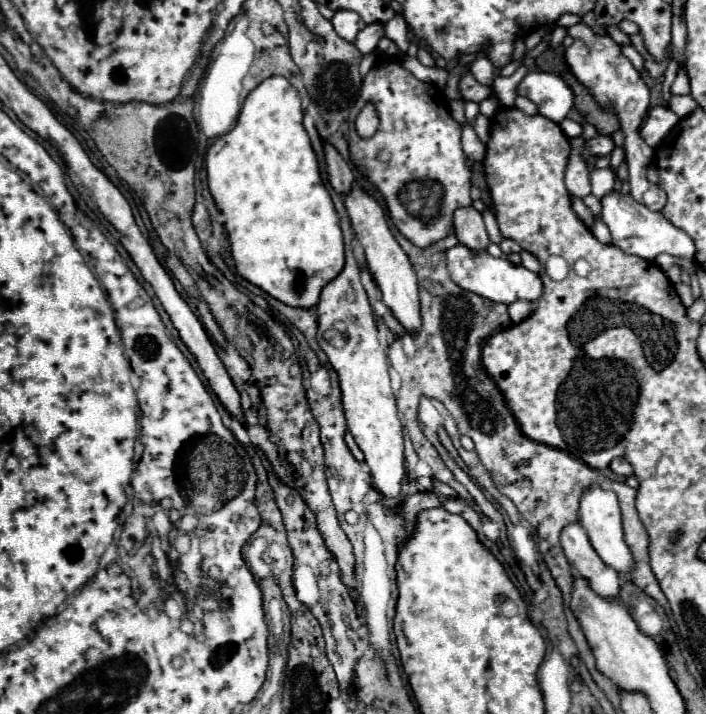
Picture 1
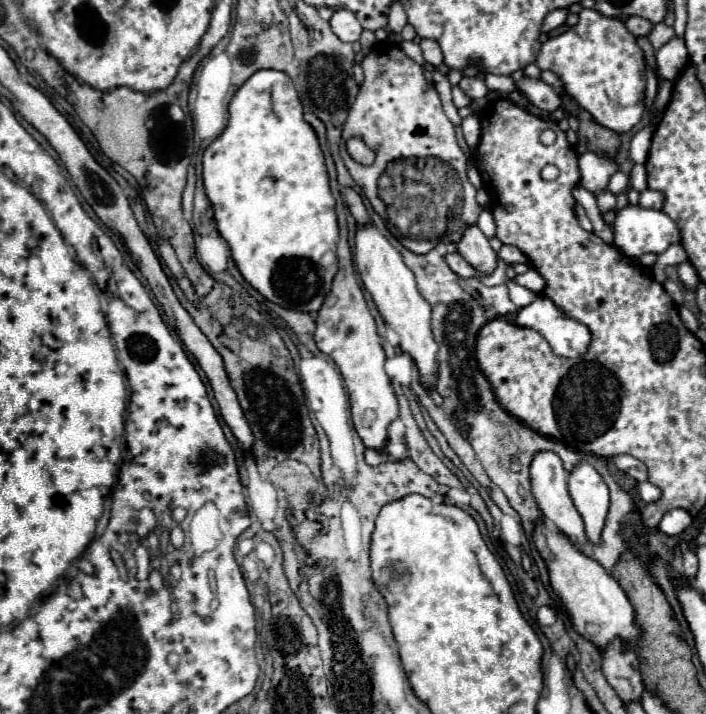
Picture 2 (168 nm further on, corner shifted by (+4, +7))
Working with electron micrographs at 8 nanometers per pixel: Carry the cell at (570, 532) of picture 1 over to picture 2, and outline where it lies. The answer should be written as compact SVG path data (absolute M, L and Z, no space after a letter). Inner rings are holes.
M537 451L535 453L535 457L529 465L529 481L531 481L531 493L543 513L543 521L553 523L567 537L575 539L579 547L585 547L587 537L583 531L583 519L571 501L571 495L567 491L567 479L569 479L569 473L565 471L563 461L557 453L553 453L553 451Z

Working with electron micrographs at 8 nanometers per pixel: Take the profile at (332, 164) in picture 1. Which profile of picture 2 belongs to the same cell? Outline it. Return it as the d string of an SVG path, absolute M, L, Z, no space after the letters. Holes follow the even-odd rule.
M345 189L345 203L347 203L351 215L355 217L357 225L369 225L371 223L369 215L367 215L367 209L365 209L365 205L361 201L361 197L353 189Z

